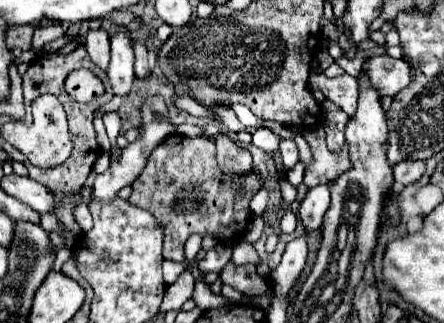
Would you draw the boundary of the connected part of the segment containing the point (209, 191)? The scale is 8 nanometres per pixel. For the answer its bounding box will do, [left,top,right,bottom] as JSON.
[130,135,264,263]

